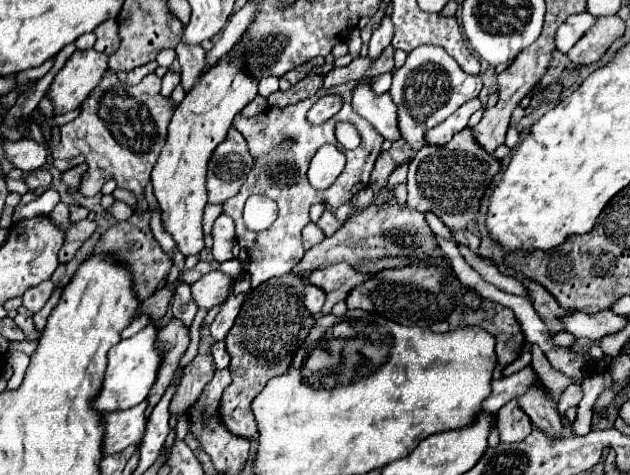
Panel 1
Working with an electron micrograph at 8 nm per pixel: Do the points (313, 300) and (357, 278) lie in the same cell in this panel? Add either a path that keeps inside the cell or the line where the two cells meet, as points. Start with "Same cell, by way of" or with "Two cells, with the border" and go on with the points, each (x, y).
Two cells, with the border (308, 283), (324, 290), (325, 301), (321, 312)

